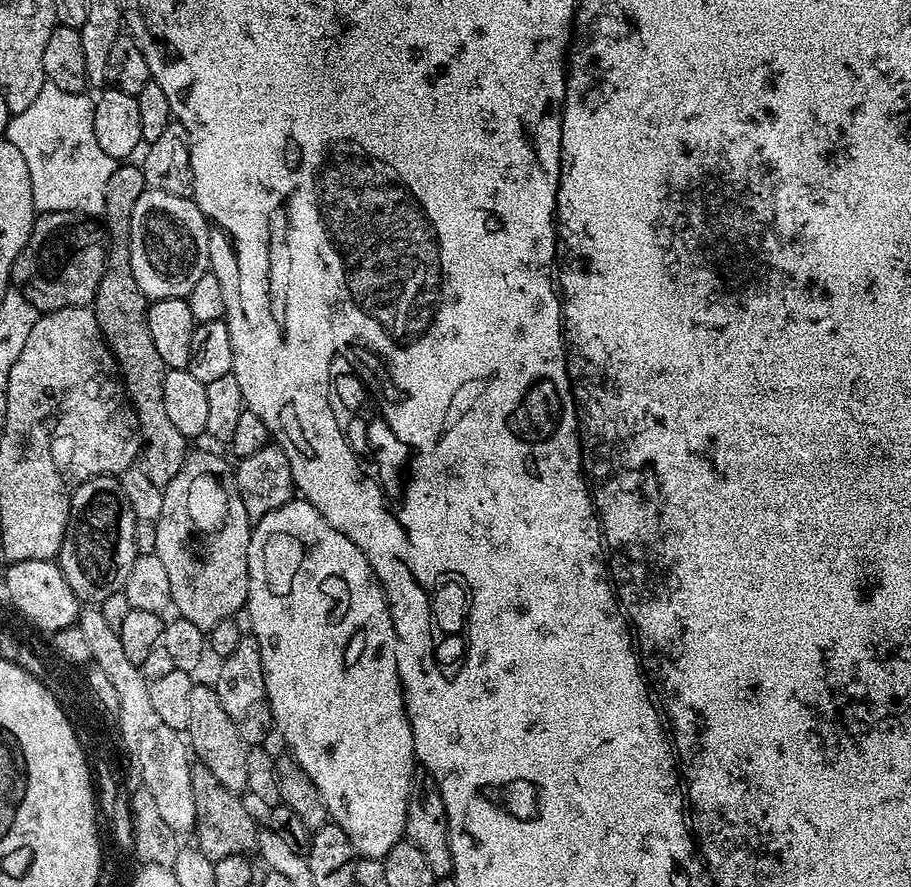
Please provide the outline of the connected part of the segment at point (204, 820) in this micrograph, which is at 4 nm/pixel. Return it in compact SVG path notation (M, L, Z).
M199 762L193 763L190 774L190 787L194 790L194 806L196 807L196 827L194 829L195 845L206 858L214 862L222 858L230 858L230 854L243 856L251 853L256 846L258 825L254 817L248 813L246 805L240 801L237 793L226 790Z

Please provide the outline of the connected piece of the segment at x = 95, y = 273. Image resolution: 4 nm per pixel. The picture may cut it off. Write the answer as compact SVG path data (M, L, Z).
M41 212L32 223L32 233L26 246L14 262L11 283L15 291L21 292L26 302L34 305L40 314L63 308L89 307L95 301L98 282L102 282L104 267L108 265L109 247L105 229L95 219L75 212Z

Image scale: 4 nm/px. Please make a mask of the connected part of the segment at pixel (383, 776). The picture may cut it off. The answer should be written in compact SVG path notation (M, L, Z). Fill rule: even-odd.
M294 498L278 510L270 510L260 520L255 521L250 546L248 547L248 608L253 622L252 635L260 647L262 670L266 682L266 694L272 711L272 723L275 731L280 731L282 739L288 743L287 751L296 759L298 766L310 774L310 782L318 786L322 802L326 802L328 819L333 824L342 826L354 846L357 857L366 860L383 860L394 845L405 839L406 802L412 785L414 771L414 738L408 721L408 712L404 709L404 687L400 684L398 662L396 661L396 631L392 625L392 615L388 609L388 599L384 597L384 585L378 582L366 554L346 538L338 534L334 526L310 502L303 498Z

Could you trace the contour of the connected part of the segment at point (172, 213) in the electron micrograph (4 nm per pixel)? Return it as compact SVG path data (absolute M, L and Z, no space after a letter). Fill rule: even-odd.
M145 187L138 202L134 202L134 214L130 214L130 270L134 270L134 282L138 282L138 290L142 290L142 294L147 296L149 301L188 297L192 287L198 283L198 278L210 271L209 231L210 225L196 205L195 199L178 194L165 194L162 190Z

